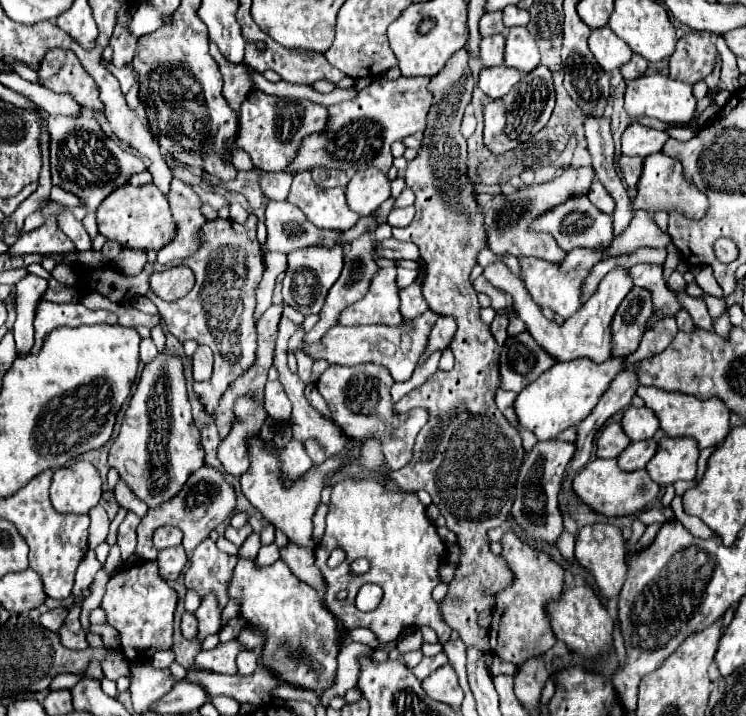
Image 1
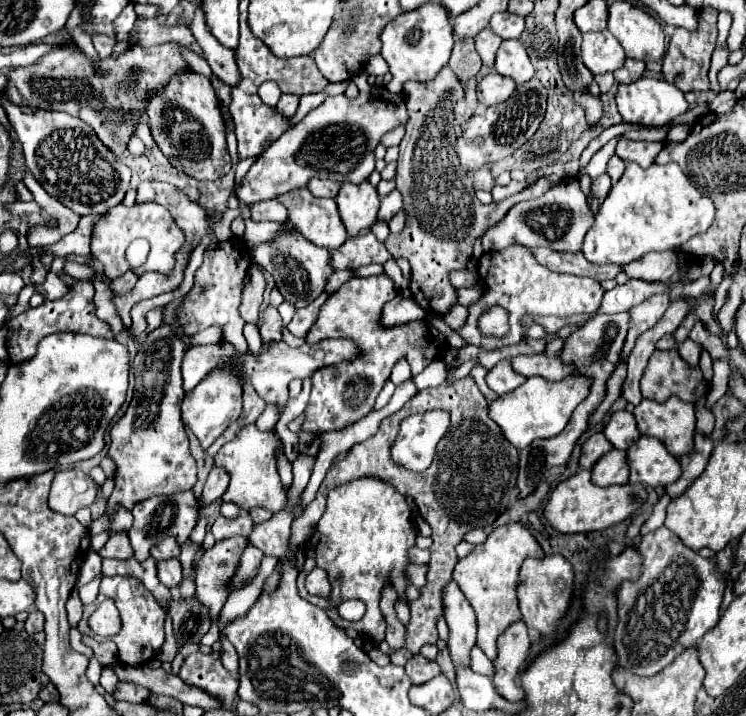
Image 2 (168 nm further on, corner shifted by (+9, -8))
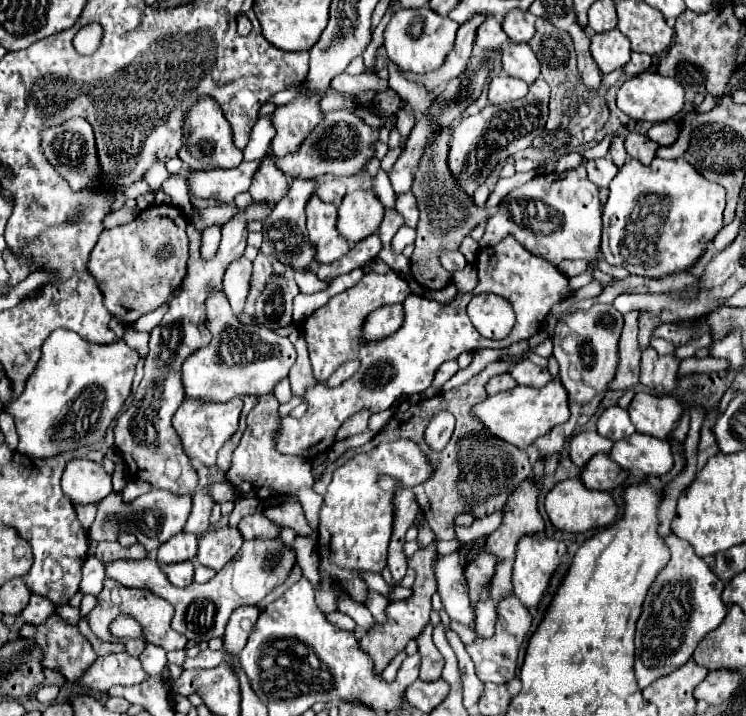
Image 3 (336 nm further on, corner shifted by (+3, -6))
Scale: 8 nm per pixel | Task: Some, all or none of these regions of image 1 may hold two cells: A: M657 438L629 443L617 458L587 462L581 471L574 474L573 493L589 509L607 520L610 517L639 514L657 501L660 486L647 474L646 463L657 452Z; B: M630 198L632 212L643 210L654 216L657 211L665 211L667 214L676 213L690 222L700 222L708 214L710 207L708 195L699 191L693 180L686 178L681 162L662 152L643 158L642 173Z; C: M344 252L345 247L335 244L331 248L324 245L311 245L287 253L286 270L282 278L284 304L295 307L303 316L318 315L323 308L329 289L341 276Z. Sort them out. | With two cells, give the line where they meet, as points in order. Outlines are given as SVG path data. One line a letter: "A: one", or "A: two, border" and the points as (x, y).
A: two, border (616, 458), (616, 464), (627, 472), (638, 468), (645, 469)
B: one
C: one

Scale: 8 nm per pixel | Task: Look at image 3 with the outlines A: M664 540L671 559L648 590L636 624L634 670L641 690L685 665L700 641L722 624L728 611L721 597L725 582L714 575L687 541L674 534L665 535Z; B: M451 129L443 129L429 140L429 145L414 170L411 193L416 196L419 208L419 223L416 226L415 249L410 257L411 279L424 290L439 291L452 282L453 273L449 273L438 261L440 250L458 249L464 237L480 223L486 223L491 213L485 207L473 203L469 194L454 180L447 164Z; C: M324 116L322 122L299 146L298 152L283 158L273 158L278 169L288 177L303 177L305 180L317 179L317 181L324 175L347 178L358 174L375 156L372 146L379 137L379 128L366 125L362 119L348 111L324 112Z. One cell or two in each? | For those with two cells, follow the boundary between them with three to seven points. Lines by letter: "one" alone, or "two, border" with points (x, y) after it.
A: one
B: one
C: one

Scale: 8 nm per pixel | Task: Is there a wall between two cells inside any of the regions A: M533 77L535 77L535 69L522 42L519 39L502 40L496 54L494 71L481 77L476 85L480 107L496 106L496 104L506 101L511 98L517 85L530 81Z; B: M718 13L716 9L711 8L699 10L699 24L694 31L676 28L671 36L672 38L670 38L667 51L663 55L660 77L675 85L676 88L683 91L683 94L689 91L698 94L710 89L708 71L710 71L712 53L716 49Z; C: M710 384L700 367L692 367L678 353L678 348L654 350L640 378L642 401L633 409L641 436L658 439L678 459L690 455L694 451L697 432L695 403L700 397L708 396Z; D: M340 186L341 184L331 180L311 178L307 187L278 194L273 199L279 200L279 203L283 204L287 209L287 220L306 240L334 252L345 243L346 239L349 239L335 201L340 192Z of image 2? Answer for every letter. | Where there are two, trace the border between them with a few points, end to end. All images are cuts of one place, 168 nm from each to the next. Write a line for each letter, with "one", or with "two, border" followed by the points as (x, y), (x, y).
A: two, border (494, 71), (508, 76), (517, 84)
B: one
C: two, border (642, 398), (645, 397), (663, 402), (670, 396), (676, 395), (685, 402), (694, 403)
D: two, border (307, 187), (316, 197), (331, 197), (334, 199)

